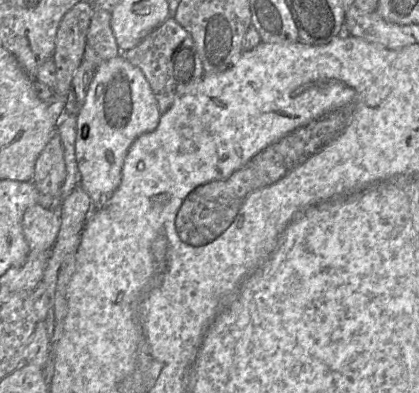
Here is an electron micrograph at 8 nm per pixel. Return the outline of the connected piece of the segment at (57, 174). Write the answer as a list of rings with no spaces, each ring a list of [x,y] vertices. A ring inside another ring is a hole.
[[[56,133],[36,160],[32,183],[41,195],[60,201],[66,174],[64,149]]]

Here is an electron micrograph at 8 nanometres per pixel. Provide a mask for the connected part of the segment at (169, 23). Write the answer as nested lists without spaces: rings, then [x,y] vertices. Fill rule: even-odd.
[[[171,17],[150,32],[137,46],[122,53],[125,59],[145,75],[161,114],[168,111],[178,97],[190,92],[204,76],[202,61],[192,36]]]

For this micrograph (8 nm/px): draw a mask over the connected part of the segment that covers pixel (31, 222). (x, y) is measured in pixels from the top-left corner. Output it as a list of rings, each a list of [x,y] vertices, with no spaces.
[[[35,204],[24,212],[22,228],[30,251],[51,251],[60,227],[59,208],[46,209]]]

